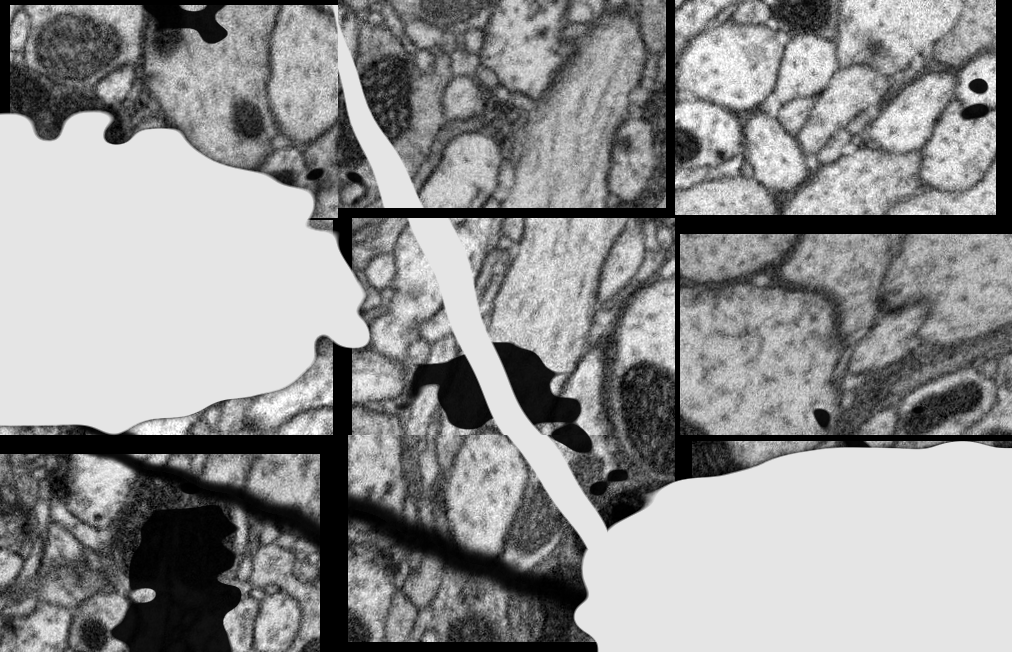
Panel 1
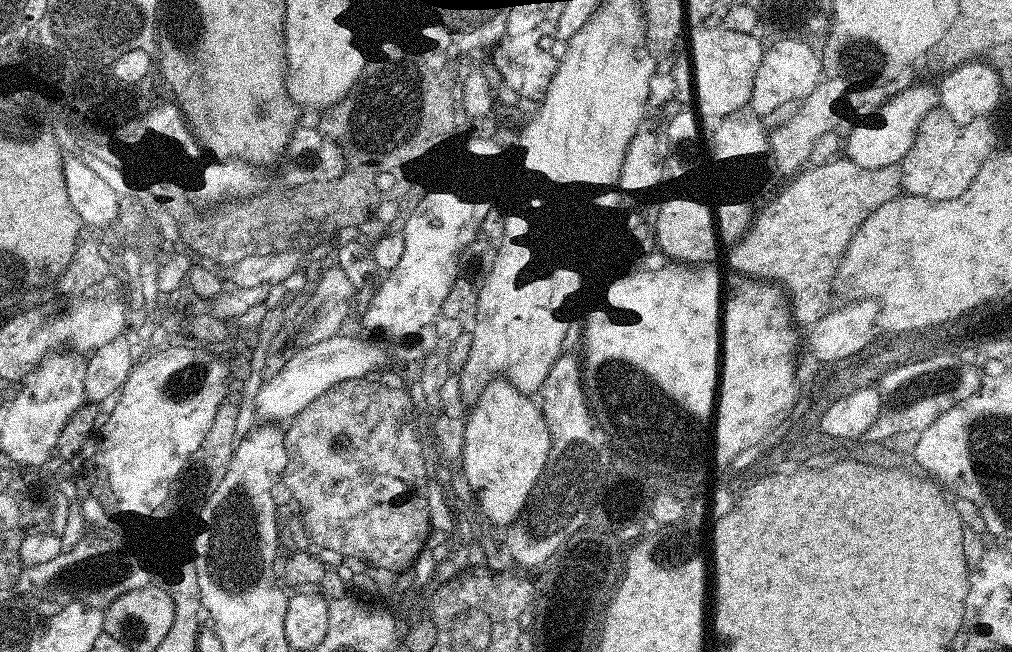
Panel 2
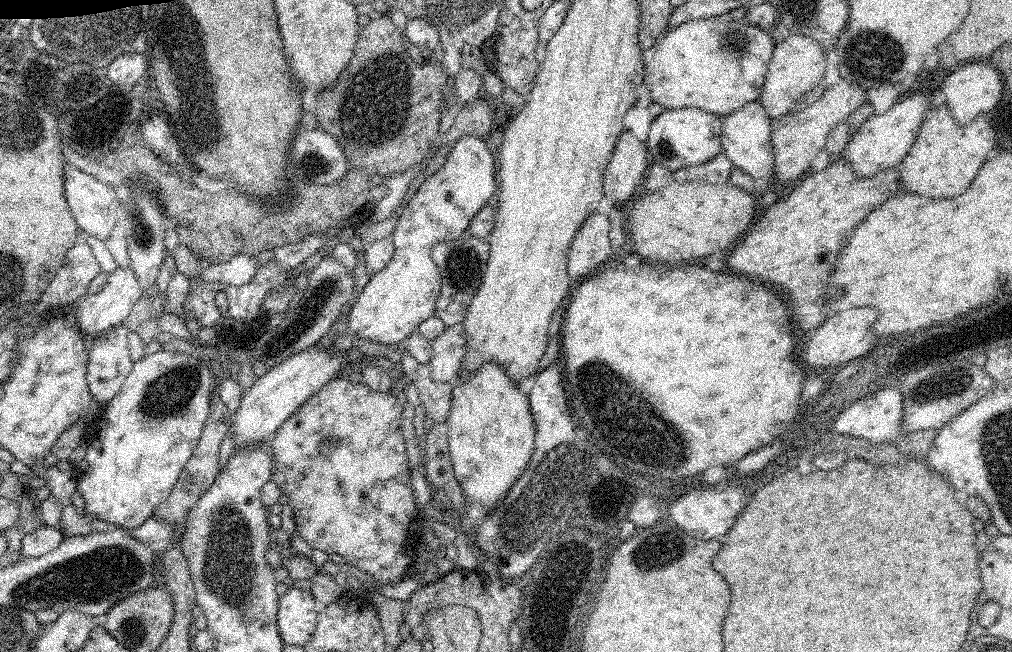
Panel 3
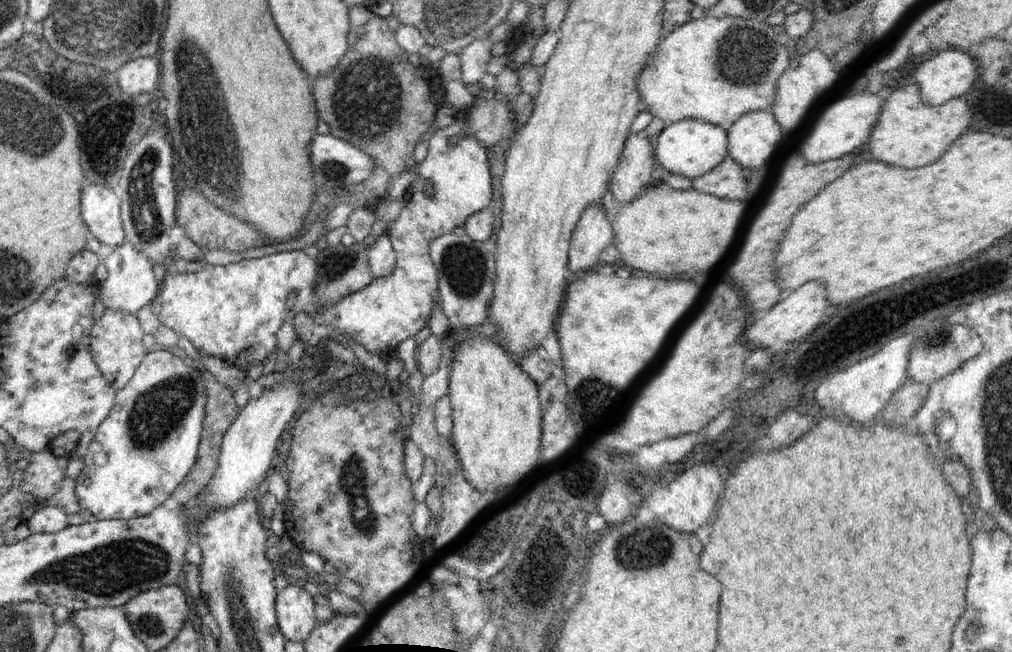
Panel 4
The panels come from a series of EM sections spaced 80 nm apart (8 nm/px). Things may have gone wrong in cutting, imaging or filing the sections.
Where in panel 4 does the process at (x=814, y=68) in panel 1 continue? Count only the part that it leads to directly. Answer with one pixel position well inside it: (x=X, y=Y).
(x=807, y=92)

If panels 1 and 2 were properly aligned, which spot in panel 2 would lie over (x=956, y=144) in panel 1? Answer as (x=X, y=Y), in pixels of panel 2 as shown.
(x=949, y=150)

